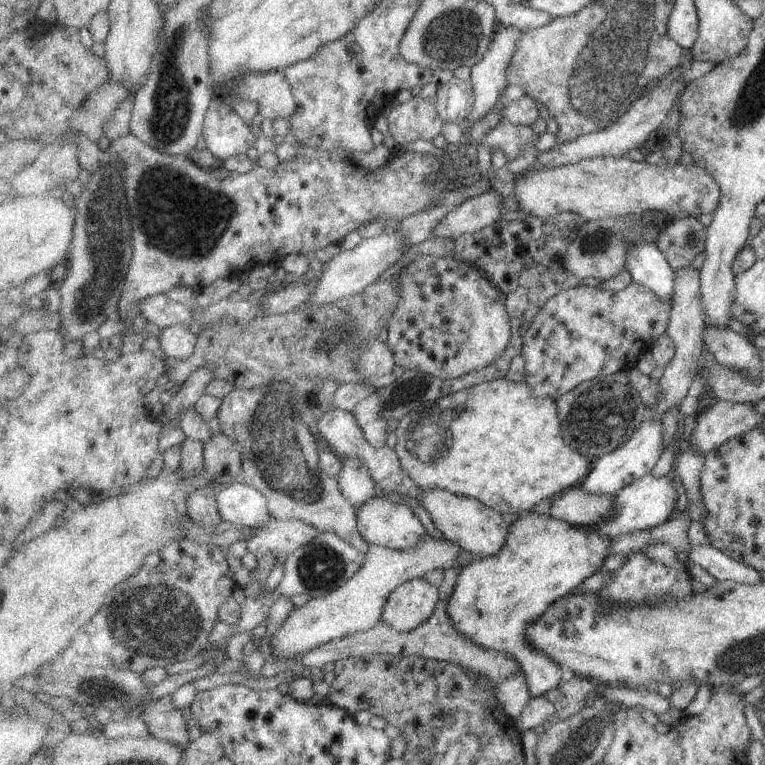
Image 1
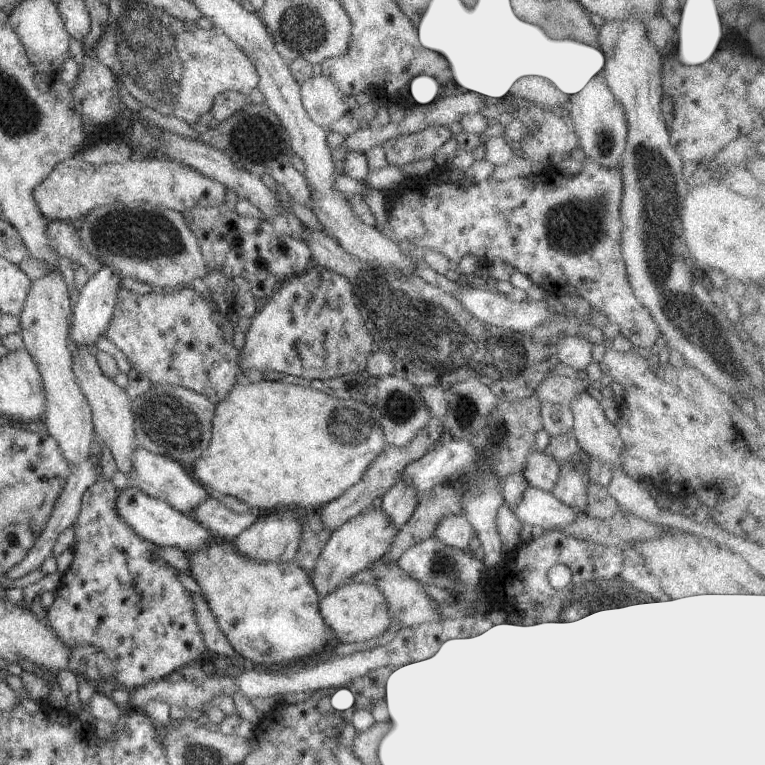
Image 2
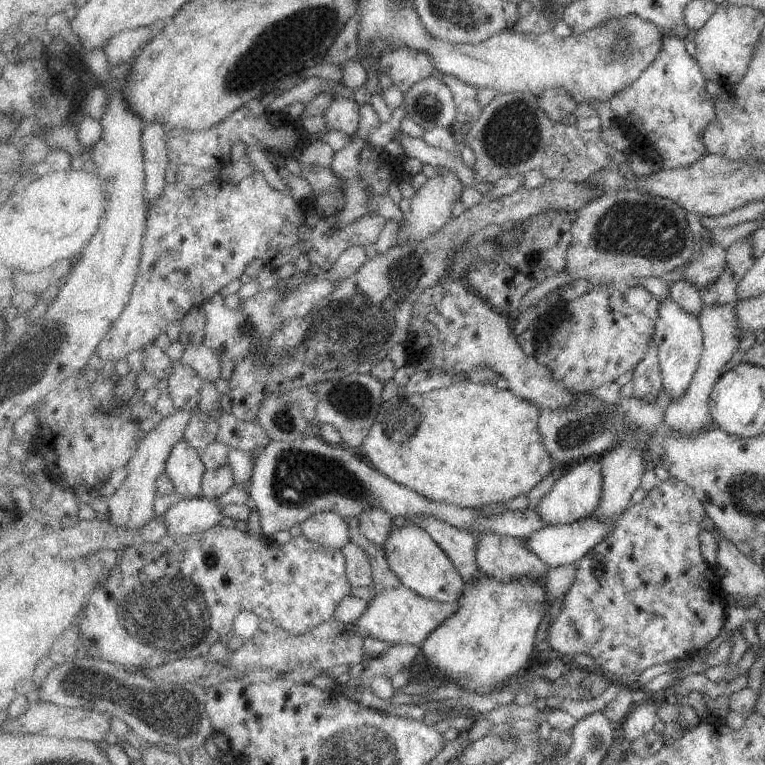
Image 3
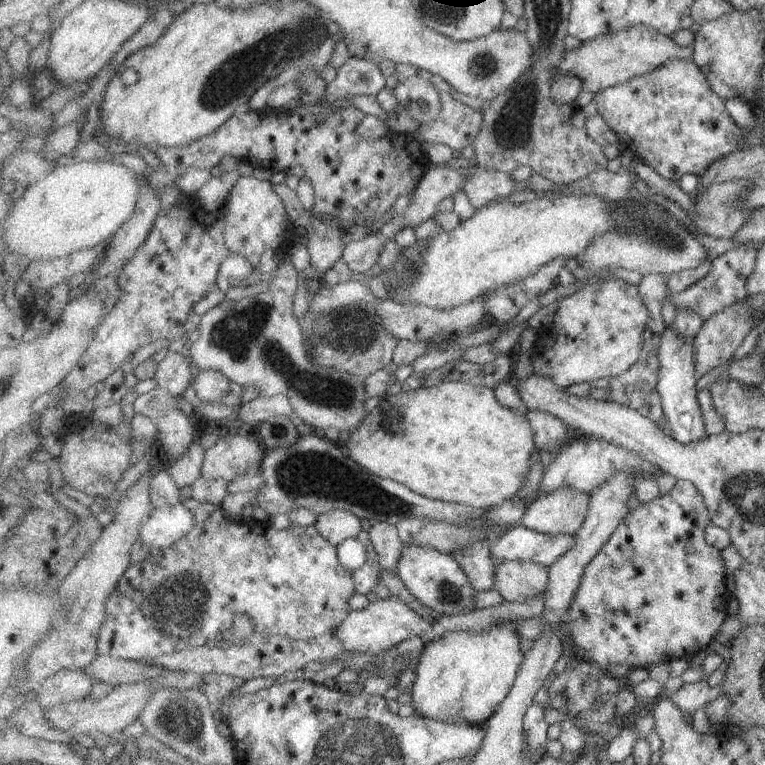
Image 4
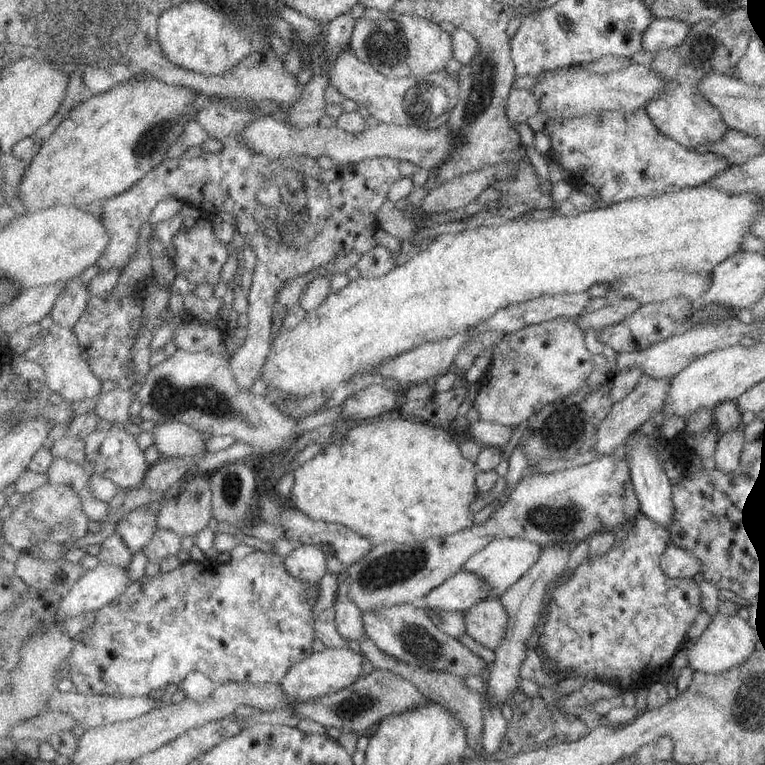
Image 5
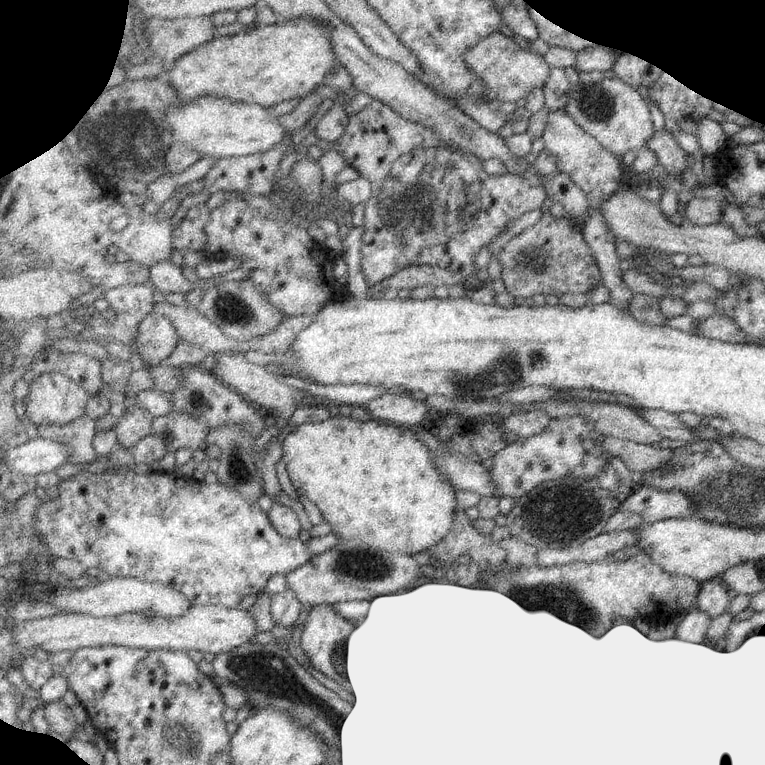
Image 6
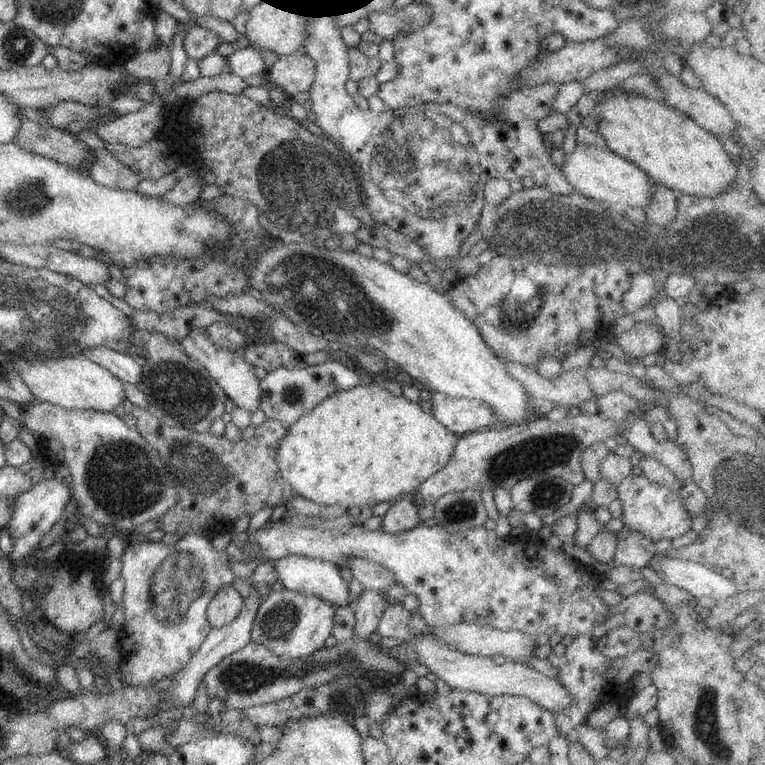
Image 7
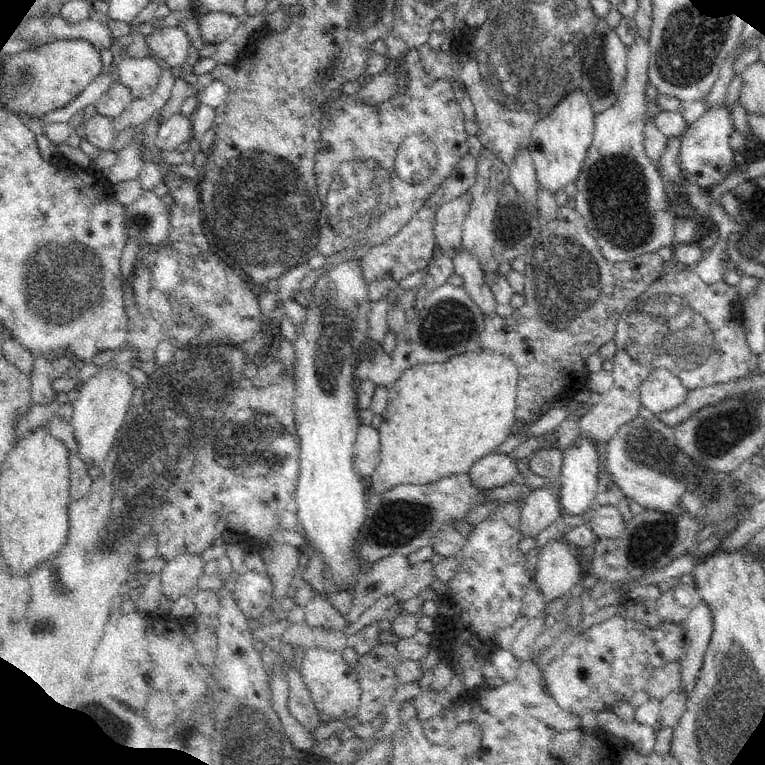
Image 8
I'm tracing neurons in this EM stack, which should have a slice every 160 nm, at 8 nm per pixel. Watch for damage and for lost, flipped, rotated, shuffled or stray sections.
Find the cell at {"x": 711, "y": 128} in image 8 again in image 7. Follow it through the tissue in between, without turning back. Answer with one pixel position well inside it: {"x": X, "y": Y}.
{"x": 35, "y": 513}

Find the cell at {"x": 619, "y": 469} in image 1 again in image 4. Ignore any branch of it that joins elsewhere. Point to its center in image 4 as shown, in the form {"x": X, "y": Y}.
{"x": 563, "y": 512}

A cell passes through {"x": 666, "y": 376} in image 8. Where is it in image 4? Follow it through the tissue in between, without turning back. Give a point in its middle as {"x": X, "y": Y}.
{"x": 518, "y": 582}

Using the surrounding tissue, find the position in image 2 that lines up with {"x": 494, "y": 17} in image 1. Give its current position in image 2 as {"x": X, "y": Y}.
{"x": 270, "y": 17}

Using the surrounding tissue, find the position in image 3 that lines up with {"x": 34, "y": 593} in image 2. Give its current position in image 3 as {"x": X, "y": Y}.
{"x": 730, "y": 593}

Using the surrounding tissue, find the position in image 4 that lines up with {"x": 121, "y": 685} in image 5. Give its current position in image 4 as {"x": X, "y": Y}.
{"x": 161, "y": 639}

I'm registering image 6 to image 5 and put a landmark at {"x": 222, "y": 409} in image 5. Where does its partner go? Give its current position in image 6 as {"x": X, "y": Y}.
{"x": 276, "y": 345}

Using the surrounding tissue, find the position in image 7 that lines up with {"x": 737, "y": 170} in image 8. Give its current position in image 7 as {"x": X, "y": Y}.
{"x": 16, "y": 549}

